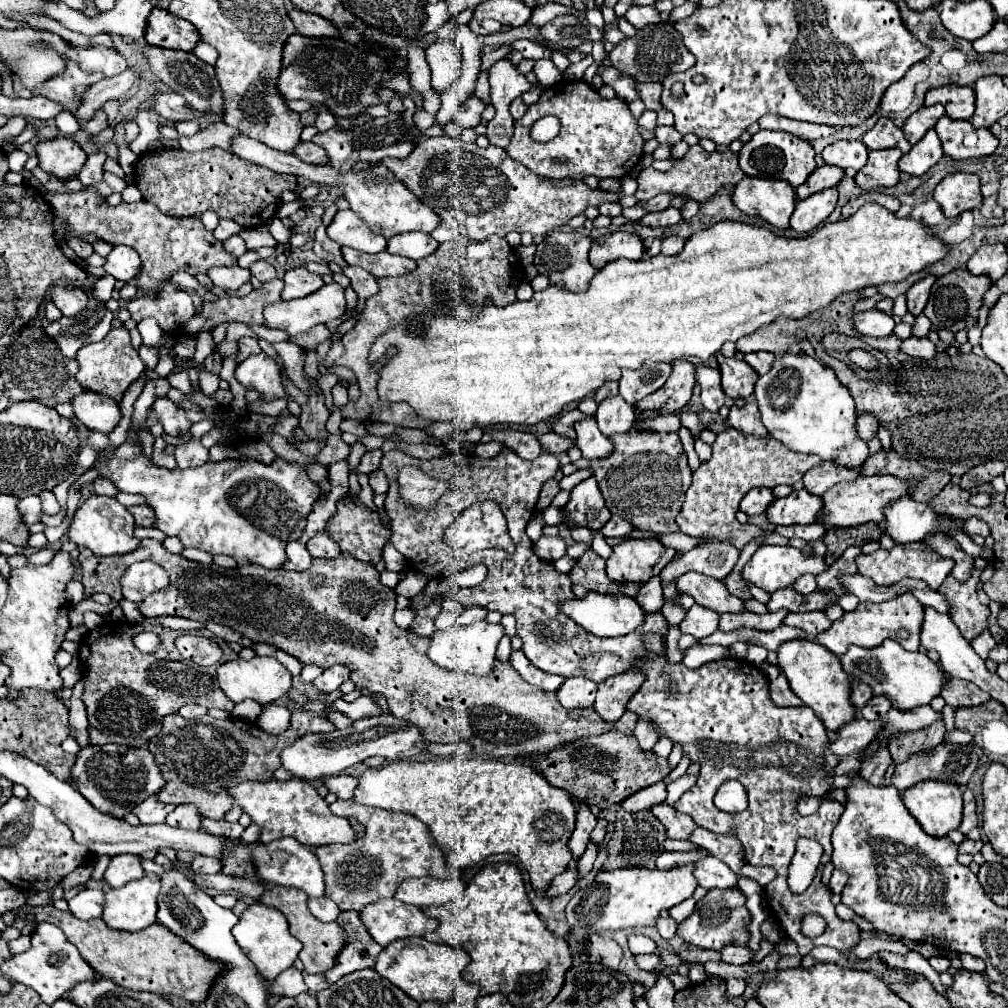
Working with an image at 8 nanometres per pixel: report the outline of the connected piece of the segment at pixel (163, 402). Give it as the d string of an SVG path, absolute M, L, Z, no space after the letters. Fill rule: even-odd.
M162 397L162 399L156 399L156 403L152 405L154 413L156 413L156 419L158 423L162 423L164 431L172 437L178 437L182 431L188 431L188 427L192 425L188 419L186 419L186 411L180 409L178 405L174 405L168 397Z

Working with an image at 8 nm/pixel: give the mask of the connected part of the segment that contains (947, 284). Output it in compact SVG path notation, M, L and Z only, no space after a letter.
M954 269L952 273L936 279L930 299L924 307L924 315L932 321L934 329L950 329L952 333L958 333L962 329L970 329L976 325L978 319L978 309L982 305L982 297L990 287L990 279L984 275L972 275L968 269Z

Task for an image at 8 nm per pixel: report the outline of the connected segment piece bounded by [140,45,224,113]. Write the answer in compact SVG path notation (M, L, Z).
M146 45L140 55L146 59L150 71L156 75L158 81L162 81L166 87L174 89L176 93L186 95L186 101L196 107L198 111L218 111L222 113L222 91L218 87L218 79L216 79L216 71L214 67L206 65L204 61L200 61L194 53L184 53L184 51L172 51L172 49L162 49L162 47L150 47Z

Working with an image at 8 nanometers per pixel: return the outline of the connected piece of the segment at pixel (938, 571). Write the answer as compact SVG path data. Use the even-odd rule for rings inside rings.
M910 543L910 545L896 545L890 551L878 549L870 555L858 555L856 565L858 565L860 575L870 577L876 585L894 585L904 577L914 577L914 579L926 581L930 585L930 589L938 589L944 583L944 579L950 575L952 567L954 567L954 561L940 557L926 543Z

